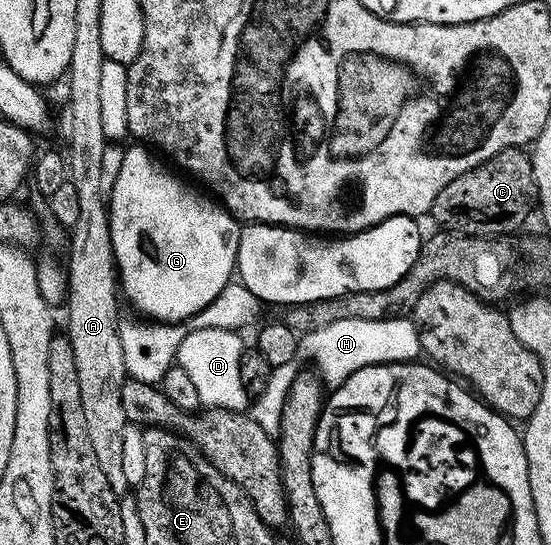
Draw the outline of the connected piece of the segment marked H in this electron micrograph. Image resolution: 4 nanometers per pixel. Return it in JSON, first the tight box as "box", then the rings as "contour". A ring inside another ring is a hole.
{"box":[296,318,421,389],"contour":[[[353,318],[333,321],[321,329],[304,332],[299,338],[296,358],[301,361],[314,359],[316,372],[322,382],[328,388],[334,389],[344,383],[357,369],[370,366],[372,359],[378,359],[380,363],[410,362],[416,360],[421,352],[419,331],[412,318],[391,318],[381,321]]]}

